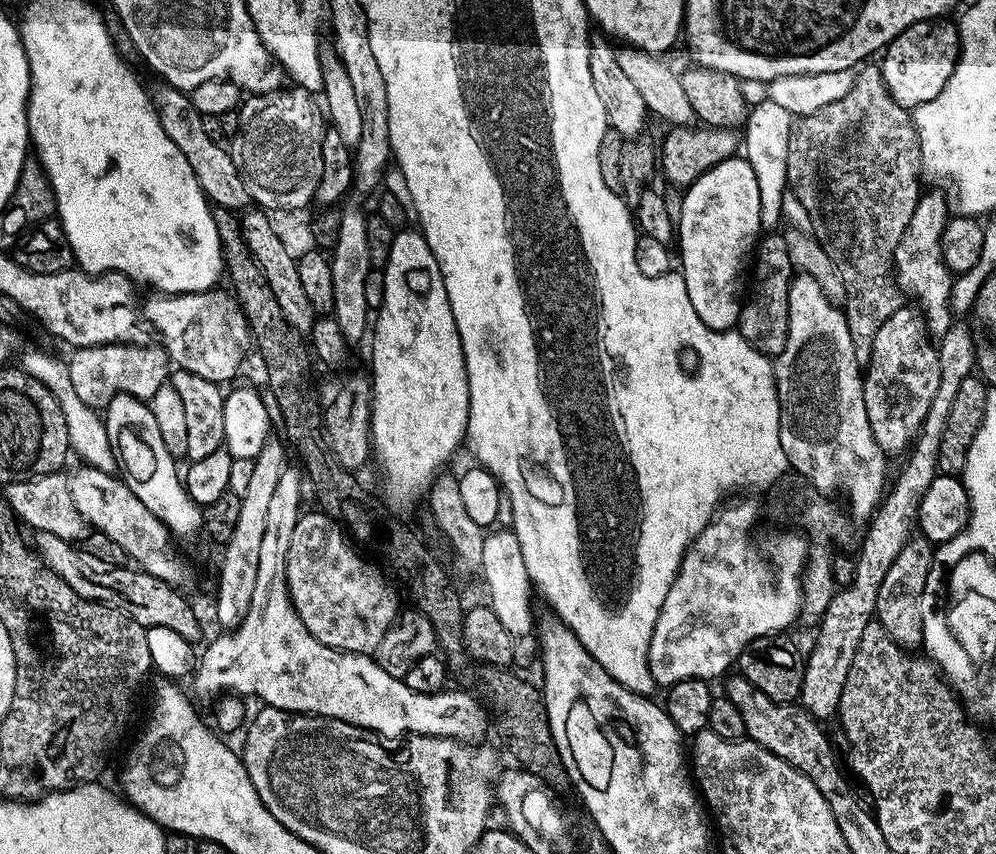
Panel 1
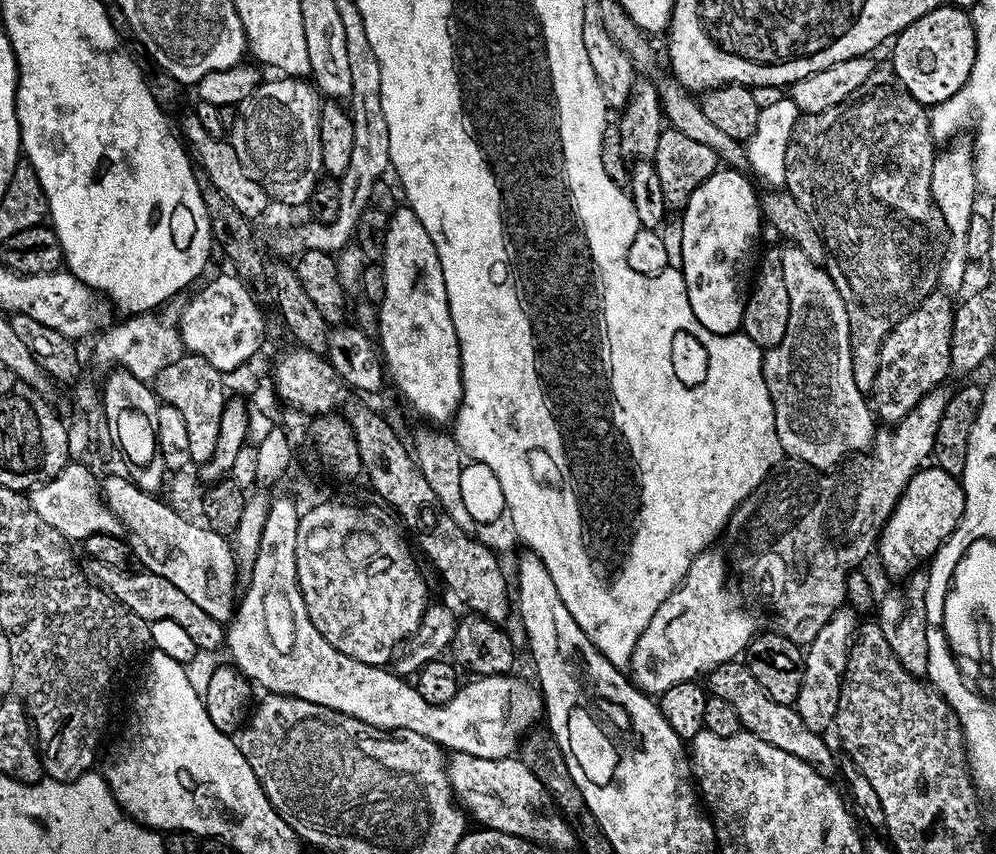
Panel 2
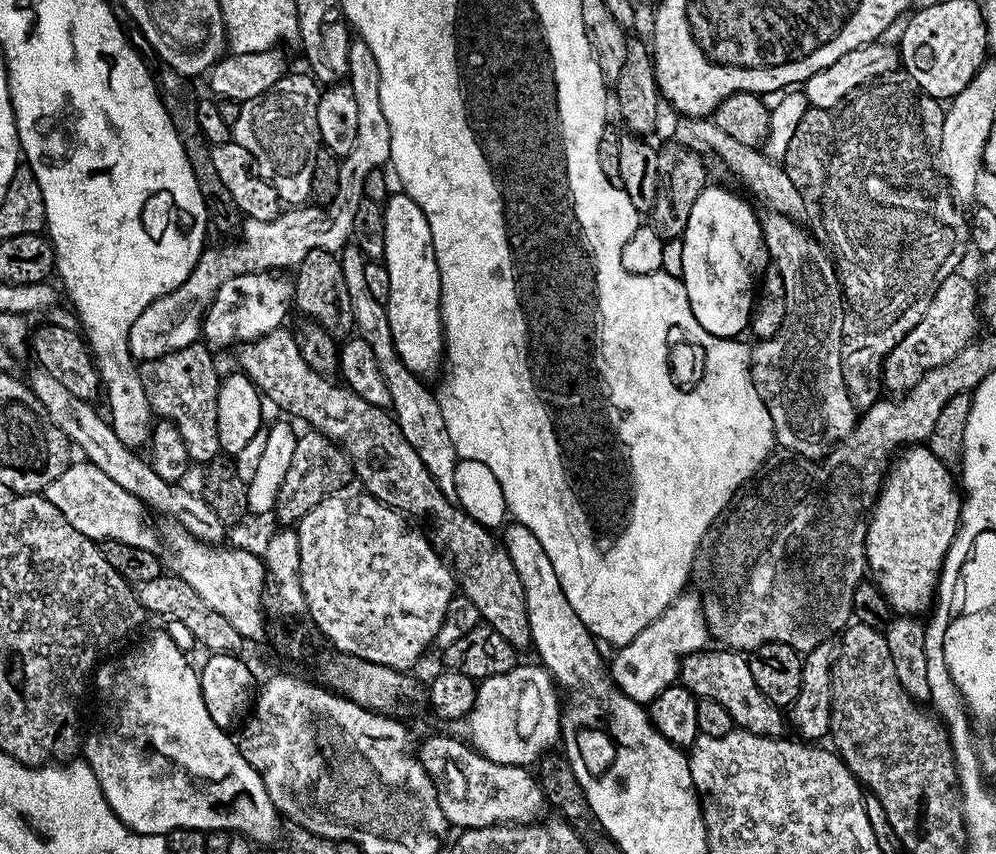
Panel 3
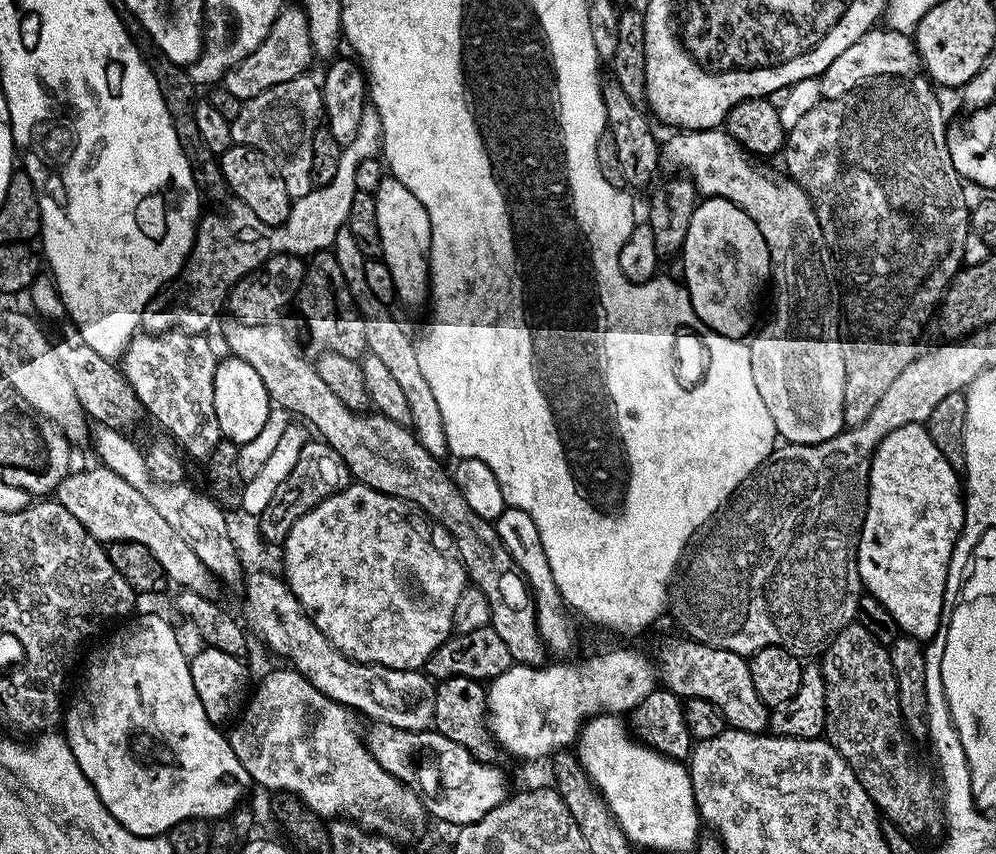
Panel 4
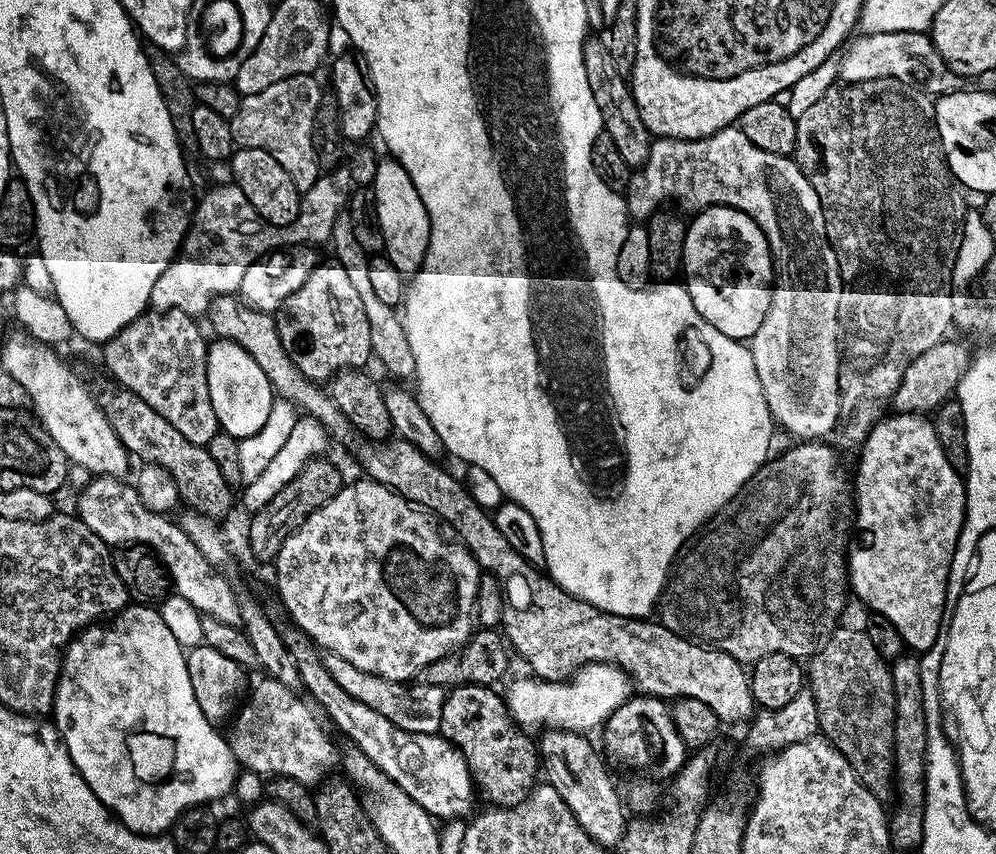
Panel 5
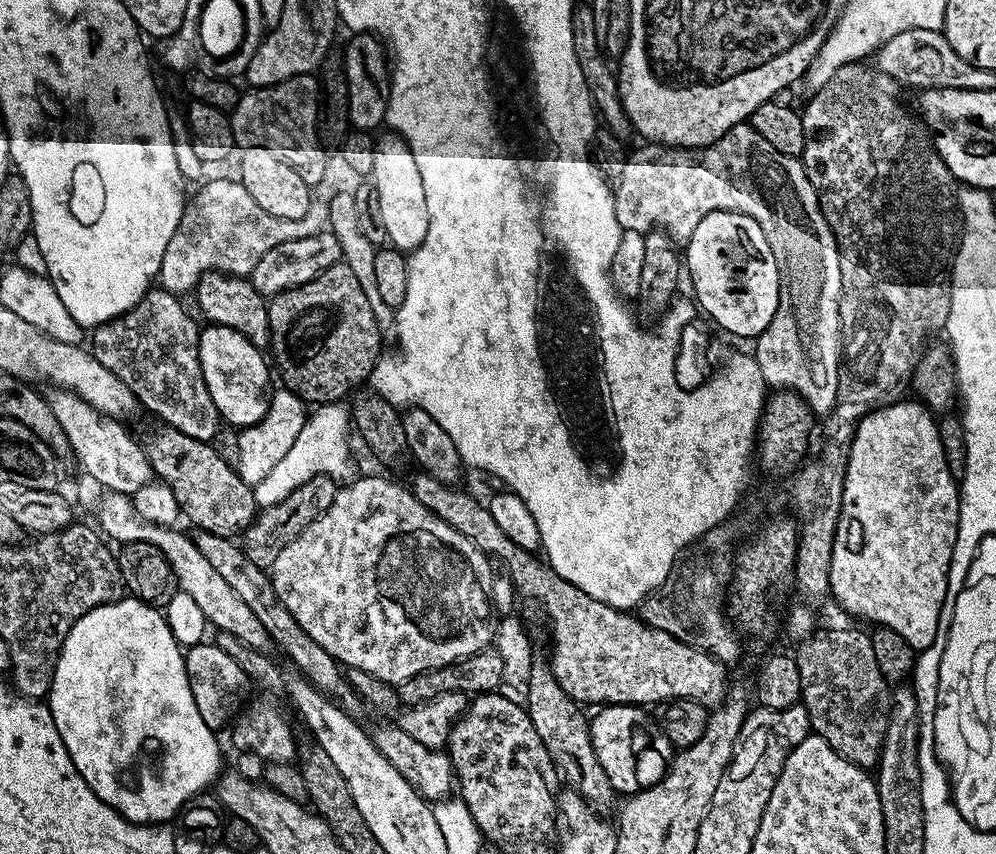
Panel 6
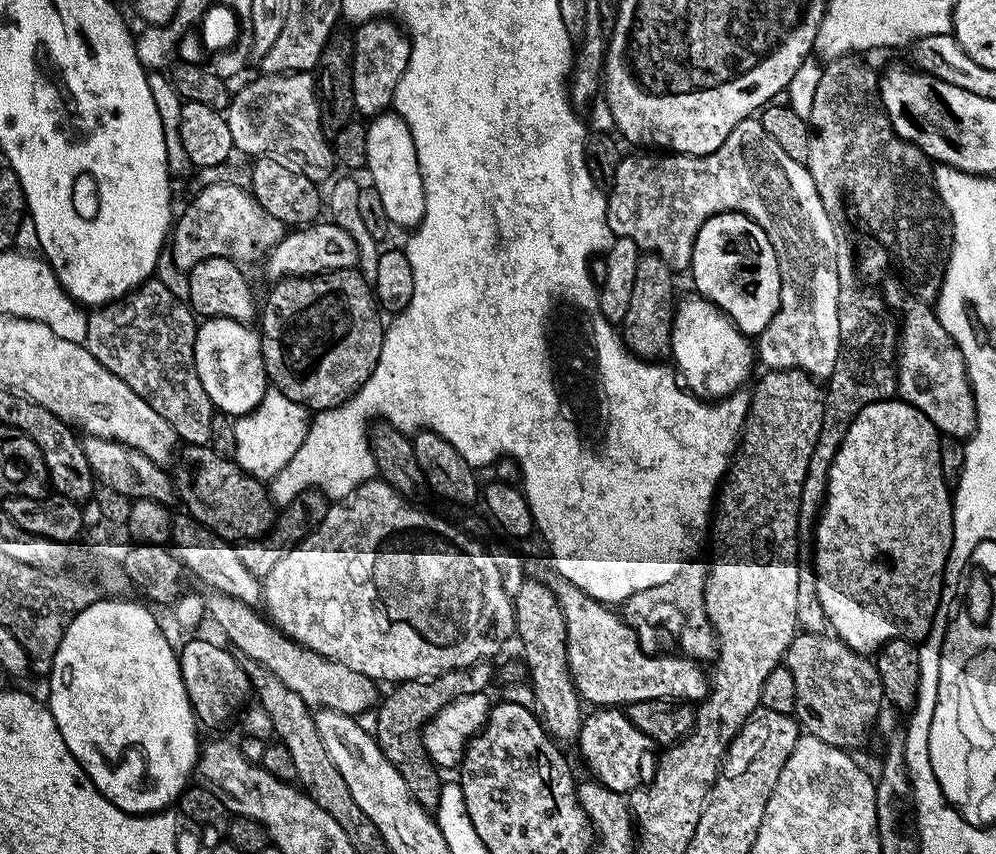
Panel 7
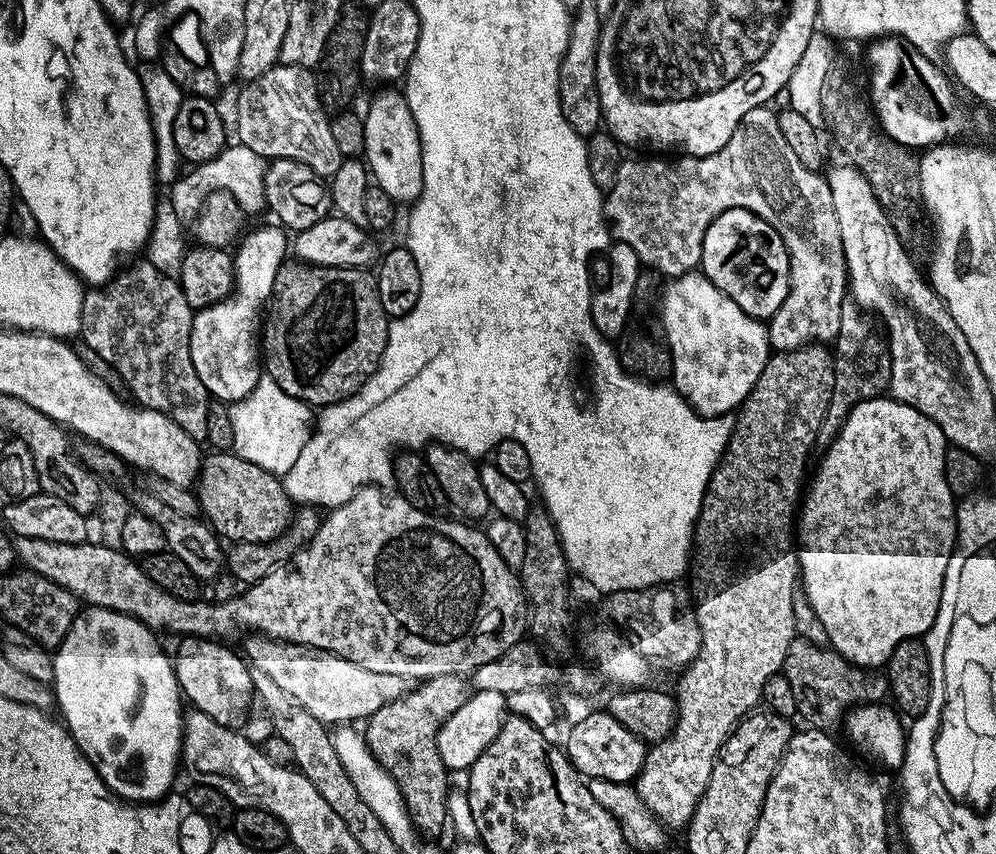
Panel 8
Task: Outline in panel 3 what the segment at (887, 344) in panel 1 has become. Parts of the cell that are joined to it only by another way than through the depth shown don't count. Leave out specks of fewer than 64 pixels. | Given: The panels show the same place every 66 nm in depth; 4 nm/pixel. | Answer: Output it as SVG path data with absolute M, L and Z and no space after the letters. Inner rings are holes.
M963 274L946 278L934 294L922 322L914 326L898 342L891 354L884 359L882 384L889 393L903 394L909 392L927 372L950 362L964 347L977 339L976 320L978 324L978 288L975 288Z

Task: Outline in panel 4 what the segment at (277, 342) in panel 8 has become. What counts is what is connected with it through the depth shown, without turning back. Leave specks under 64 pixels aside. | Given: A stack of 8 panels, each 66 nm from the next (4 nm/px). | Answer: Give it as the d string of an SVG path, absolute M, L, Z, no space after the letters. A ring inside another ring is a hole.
M332 250L318 251L314 252L310 259L306 264L306 271L303 275L303 281L299 285L298 288L298 298L300 294L300 312L304 315L304 324L308 327L308 332L312 335L312 340L317 344L317 349L326 351L326 352L337 352L338 354L342 354L343 356L351 356L353 358L360 358L365 355L366 349L368 347L368 343L366 342L366 326L364 325L364 317L360 314L360 309L355 300L352 298L352 292L348 289L348 283L346 282L346 278L342 274L342 266L338 266L338 262L336 261L336 253Z

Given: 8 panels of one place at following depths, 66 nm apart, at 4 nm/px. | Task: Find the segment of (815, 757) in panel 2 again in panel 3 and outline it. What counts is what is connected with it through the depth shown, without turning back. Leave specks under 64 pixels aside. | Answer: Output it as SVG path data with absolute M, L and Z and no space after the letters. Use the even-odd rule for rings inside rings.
M740 650L712 651L691 652L683 657L680 662L679 683L689 688L697 698L715 698L721 706L726 706L737 729L759 736L783 737L786 732L785 713L781 705L770 702L770 698L766 698L766 694L758 690L754 683L754 674L750 674L747 655Z

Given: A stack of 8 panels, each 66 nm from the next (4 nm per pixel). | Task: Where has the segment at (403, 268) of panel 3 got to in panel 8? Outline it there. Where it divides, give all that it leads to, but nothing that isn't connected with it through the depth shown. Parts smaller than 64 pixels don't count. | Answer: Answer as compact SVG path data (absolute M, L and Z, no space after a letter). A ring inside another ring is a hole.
M388 86L380 92L368 104L368 112L363 113L364 129L366 130L366 146L364 147L363 159L366 161L371 179L375 187L386 190L390 198L397 205L411 205L422 194L422 146L418 126L414 122L414 114L410 114L410 106L406 102L403 91Z

